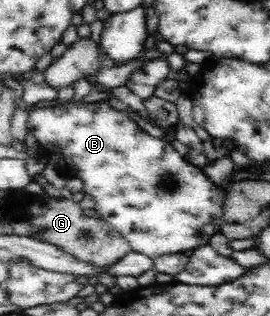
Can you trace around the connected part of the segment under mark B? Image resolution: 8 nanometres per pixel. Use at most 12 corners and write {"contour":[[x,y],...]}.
{"contour":[[109,101],[30,109],[47,162],[157,257],[209,244],[223,188]]}

